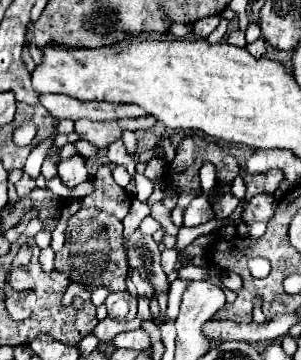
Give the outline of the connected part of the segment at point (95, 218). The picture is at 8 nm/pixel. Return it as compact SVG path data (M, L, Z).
M97 208L79 210L69 218L65 232L65 244L55 256L55 270L65 272L71 282L79 282L93 294L97 288L107 288L109 292L125 290L127 260L123 256L123 224L113 215L101 214Z

